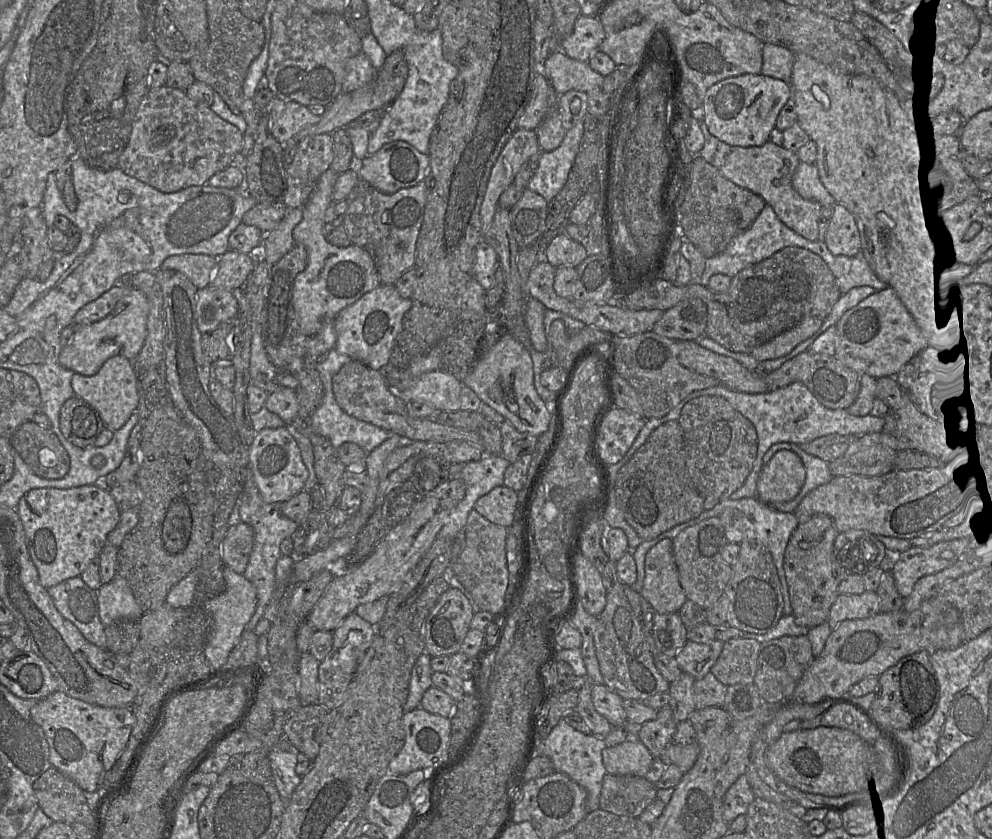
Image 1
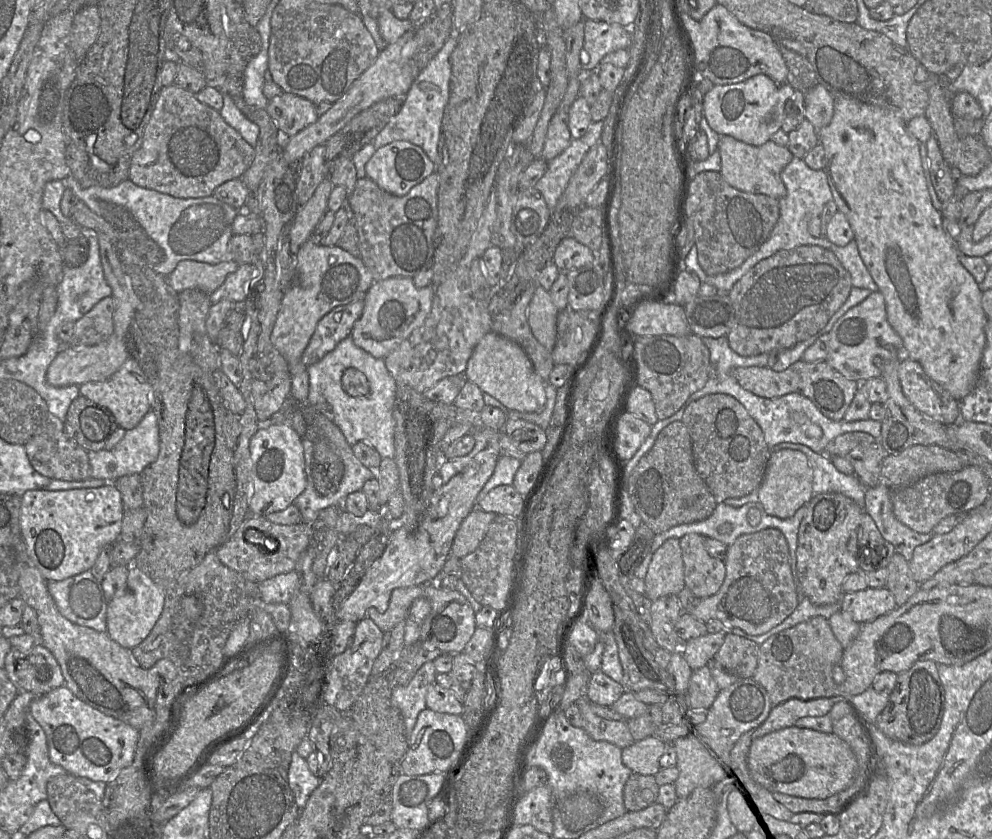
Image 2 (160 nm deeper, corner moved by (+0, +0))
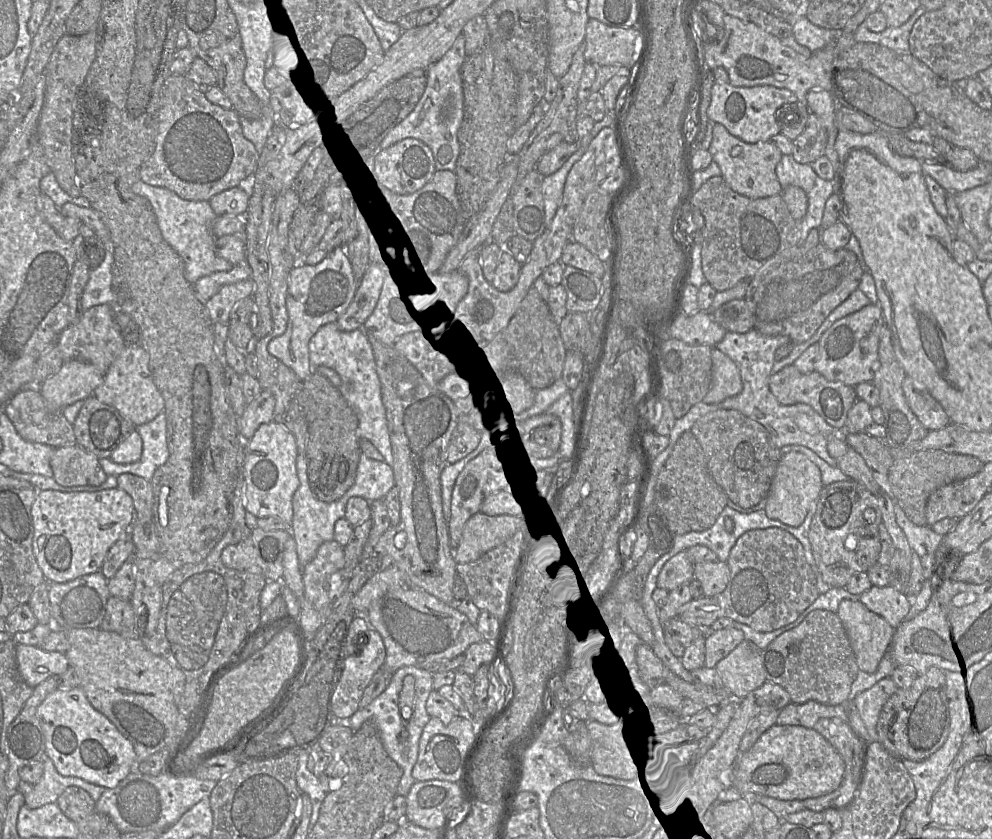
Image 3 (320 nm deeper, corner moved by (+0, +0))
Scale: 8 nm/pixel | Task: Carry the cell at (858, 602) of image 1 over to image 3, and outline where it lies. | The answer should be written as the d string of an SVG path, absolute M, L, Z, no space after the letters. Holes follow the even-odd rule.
M872 585L868 591L859 595L858 600L895 629L905 620L912 606L912 599L892 585Z

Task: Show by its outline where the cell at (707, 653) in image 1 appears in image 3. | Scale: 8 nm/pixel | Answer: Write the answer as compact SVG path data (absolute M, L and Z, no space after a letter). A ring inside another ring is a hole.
M729 627L711 632L705 637L704 666L713 668L745 639L742 630Z

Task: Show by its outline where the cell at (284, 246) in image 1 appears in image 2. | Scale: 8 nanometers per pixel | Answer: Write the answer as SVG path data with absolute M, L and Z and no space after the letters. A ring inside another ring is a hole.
M330 178L324 179L310 200L295 214L289 229L290 251L296 256L300 246L309 240L328 210L328 199L334 185Z

